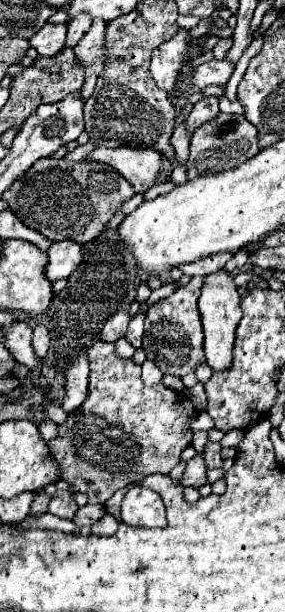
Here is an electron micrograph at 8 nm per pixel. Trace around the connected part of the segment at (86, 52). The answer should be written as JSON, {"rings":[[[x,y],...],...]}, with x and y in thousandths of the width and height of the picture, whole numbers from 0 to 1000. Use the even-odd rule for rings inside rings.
{"rings":[[[333,31],[319,47],[256,77],[277,100],[291,100],[305,106],[305,132],[298,132],[298,139],[284,145],[291,162],[312,162],[347,123],[368,113],[361,109],[368,106],[368,96],[361,96],[368,93],[368,47],[375,47],[375,38],[361,31]]]}

